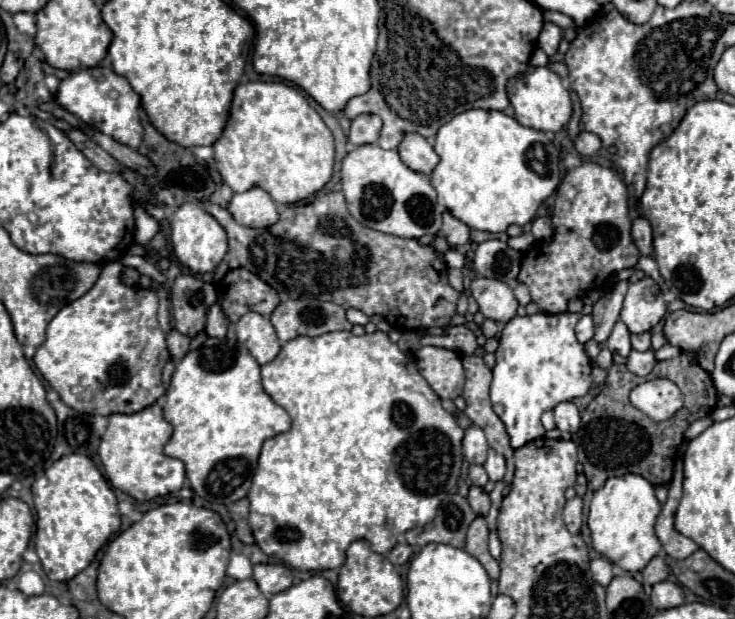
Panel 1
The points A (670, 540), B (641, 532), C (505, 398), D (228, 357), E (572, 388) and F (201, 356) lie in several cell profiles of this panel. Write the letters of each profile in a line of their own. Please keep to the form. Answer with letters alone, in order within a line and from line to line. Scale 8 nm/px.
A
B
C E
D F

